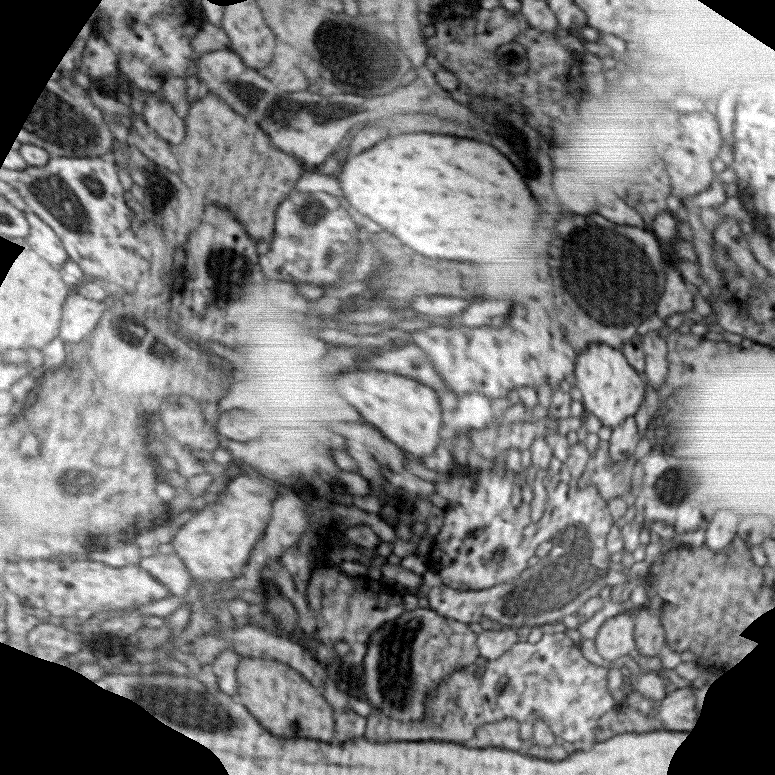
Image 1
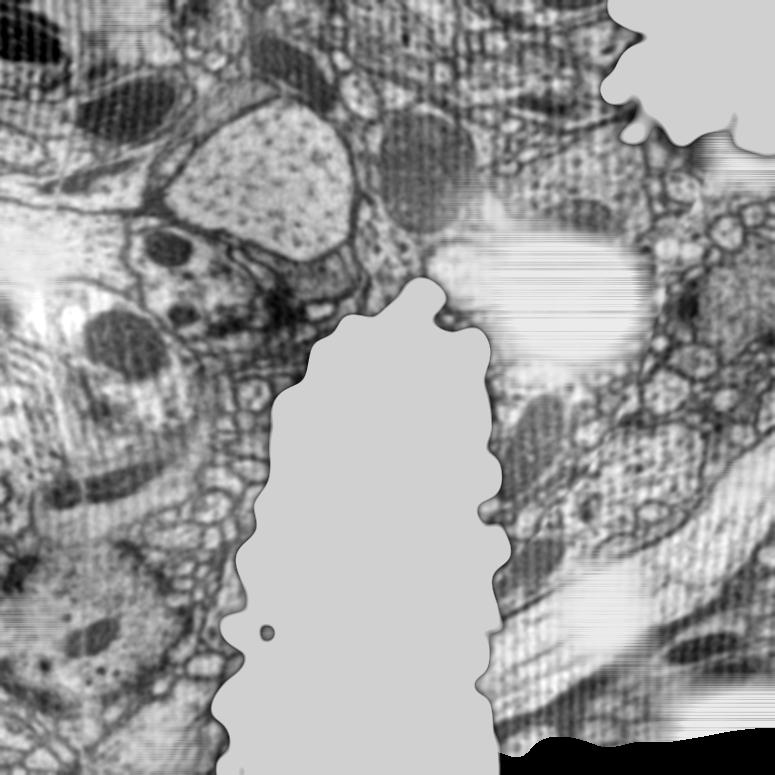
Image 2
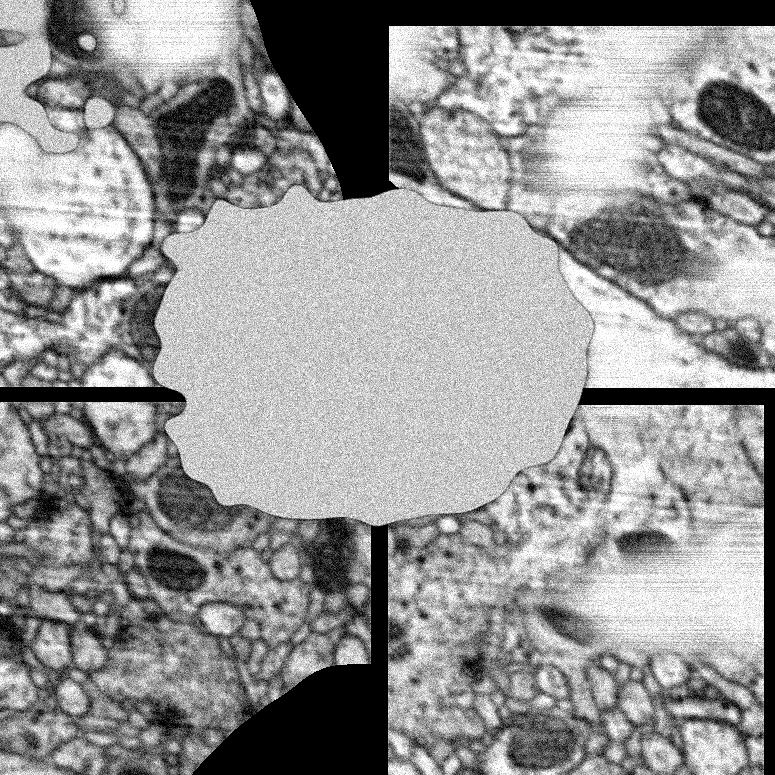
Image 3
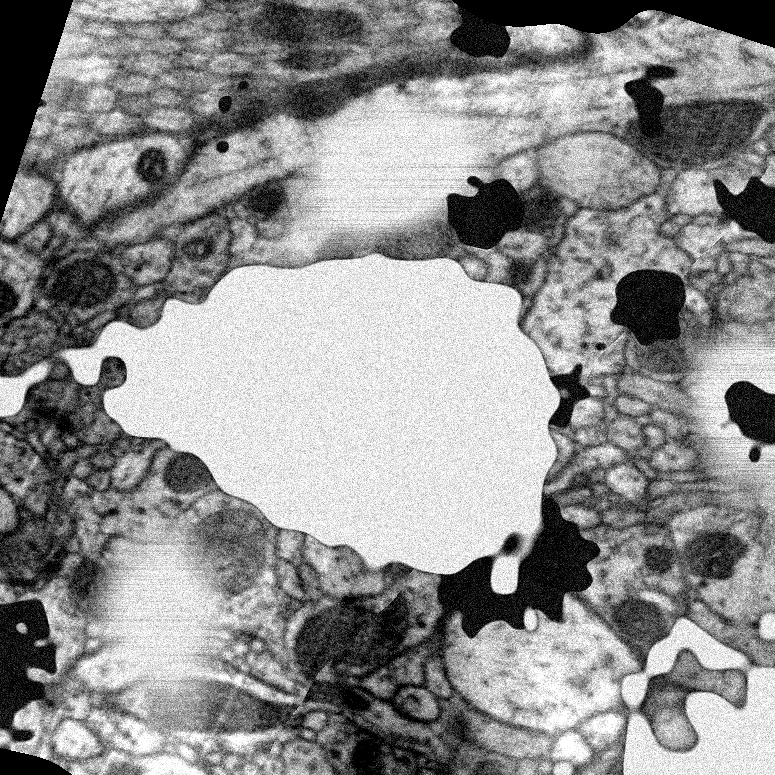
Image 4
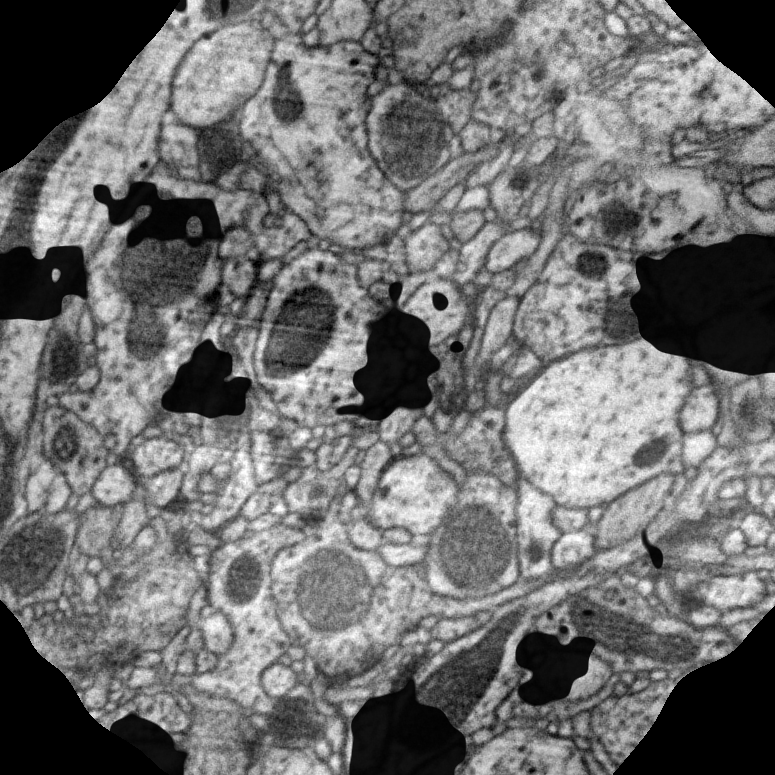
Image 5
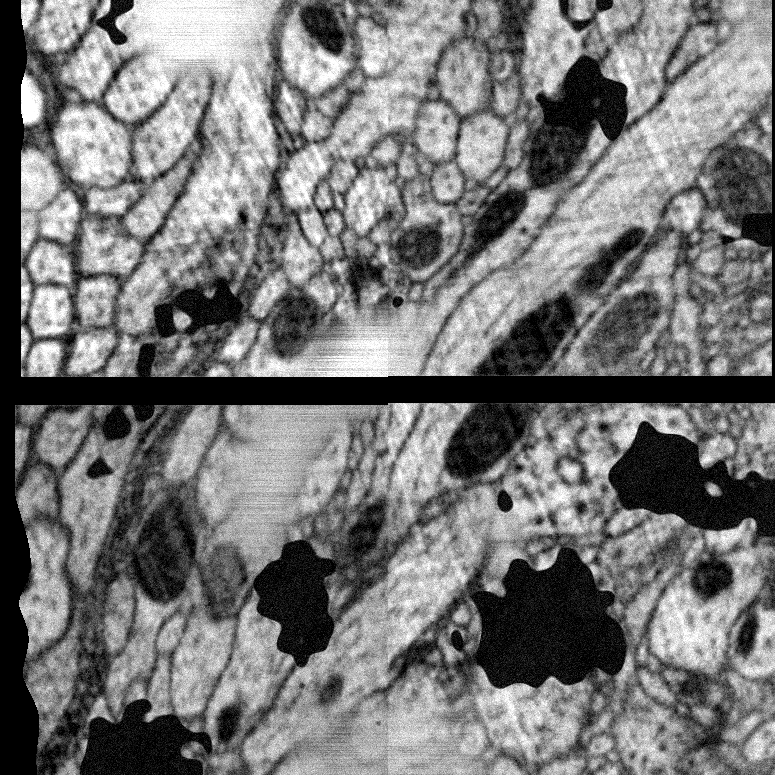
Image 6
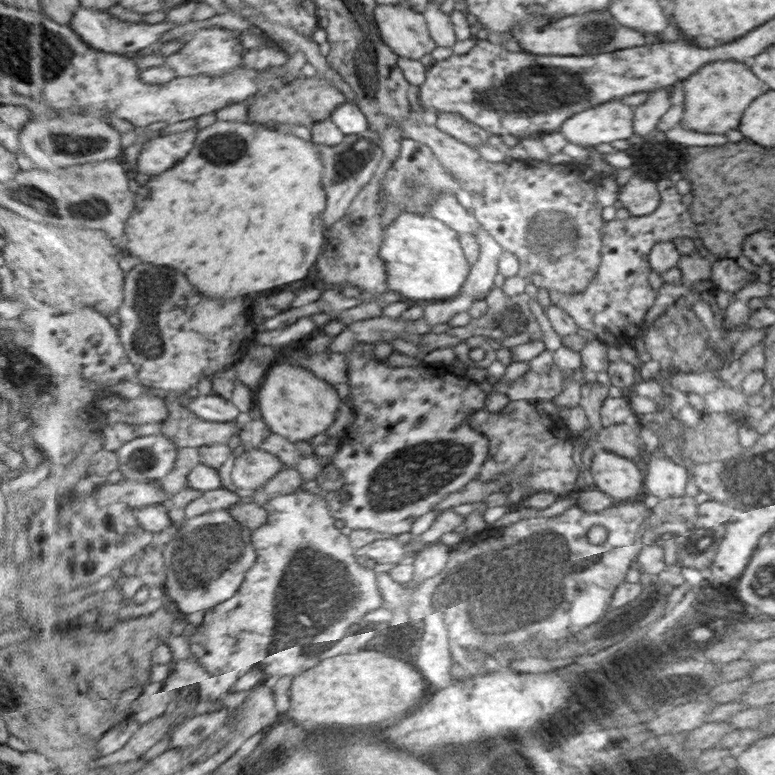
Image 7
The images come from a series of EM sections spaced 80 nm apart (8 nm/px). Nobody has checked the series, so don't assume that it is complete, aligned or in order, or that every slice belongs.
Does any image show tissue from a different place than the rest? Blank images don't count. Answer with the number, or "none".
6

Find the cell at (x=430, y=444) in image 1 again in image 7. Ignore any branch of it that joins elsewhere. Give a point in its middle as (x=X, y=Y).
(x=293, y=403)

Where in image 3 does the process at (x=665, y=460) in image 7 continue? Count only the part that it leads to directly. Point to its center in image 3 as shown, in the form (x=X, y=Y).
(x=72, y=701)

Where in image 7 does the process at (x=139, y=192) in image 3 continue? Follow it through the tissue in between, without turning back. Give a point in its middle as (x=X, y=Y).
(x=245, y=211)

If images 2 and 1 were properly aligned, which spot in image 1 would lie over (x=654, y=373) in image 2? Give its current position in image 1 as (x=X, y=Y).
(x=617, y=615)

